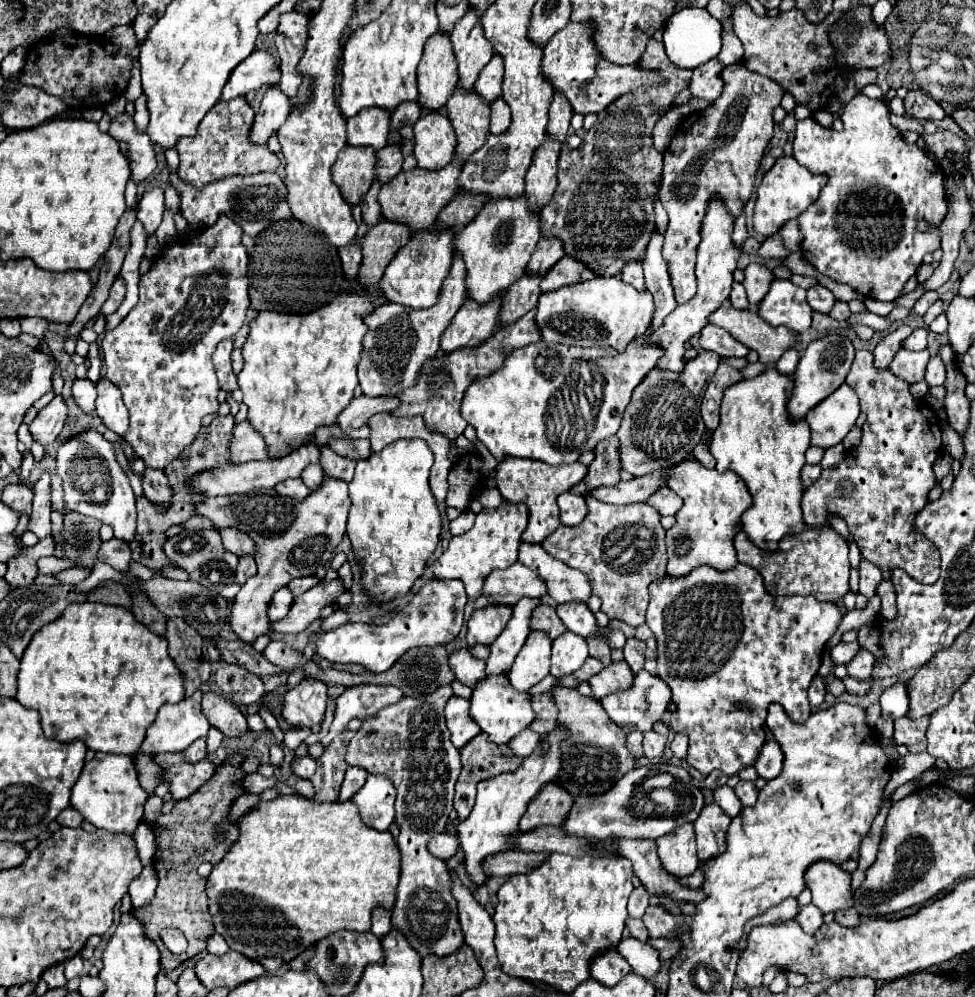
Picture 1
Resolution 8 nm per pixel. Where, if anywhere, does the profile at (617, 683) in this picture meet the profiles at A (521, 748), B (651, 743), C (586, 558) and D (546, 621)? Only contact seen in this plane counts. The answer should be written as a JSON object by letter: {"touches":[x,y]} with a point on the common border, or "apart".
{"A":"apart","B":"apart","C":"apart","D":"apart"}

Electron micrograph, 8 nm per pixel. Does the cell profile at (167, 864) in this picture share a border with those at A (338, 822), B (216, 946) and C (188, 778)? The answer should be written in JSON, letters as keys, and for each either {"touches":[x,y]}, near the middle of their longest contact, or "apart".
{"A":{"touches":[207,906]},"B":{"touches":[206,940]},"C":{"touches":[199,788]}}

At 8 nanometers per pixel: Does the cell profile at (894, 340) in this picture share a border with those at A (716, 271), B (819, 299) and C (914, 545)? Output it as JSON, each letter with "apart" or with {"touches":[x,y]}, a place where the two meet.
{"A":"apart","B":"apart","C":{"touches":[874,363]}}

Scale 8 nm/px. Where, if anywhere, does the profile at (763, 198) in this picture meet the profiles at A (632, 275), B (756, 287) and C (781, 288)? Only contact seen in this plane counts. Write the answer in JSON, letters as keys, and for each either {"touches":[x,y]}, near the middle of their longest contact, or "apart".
{"A":"apart","B":"apart","C":"apart"}

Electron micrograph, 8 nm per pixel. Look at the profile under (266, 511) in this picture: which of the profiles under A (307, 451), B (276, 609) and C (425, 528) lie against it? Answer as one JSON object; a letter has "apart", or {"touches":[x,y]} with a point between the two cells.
{"A":{"touches":[239,493]},"B":{"touches":[270,601]},"C":{"touches":[349,508]}}

